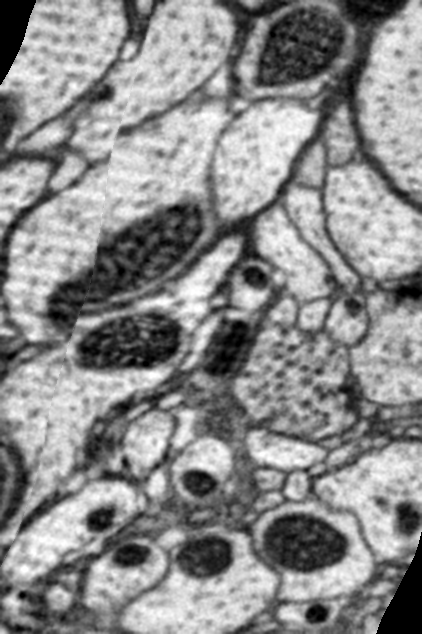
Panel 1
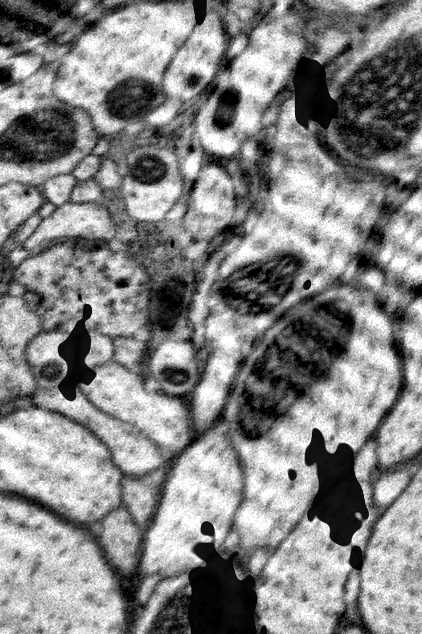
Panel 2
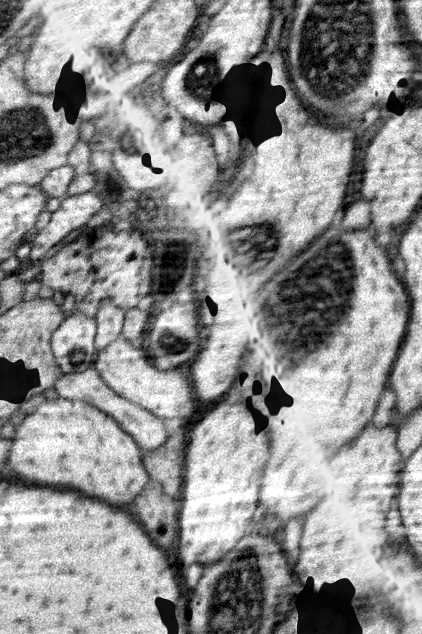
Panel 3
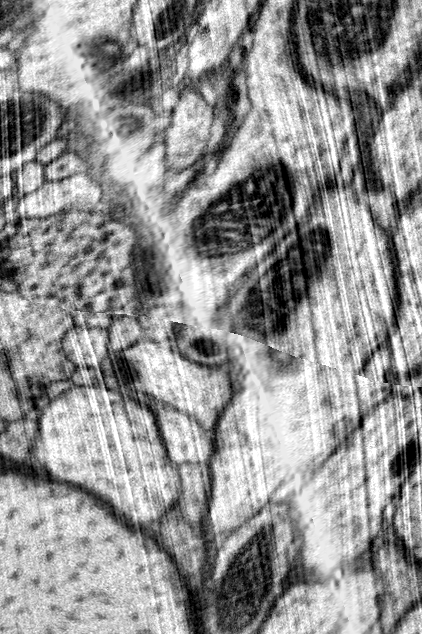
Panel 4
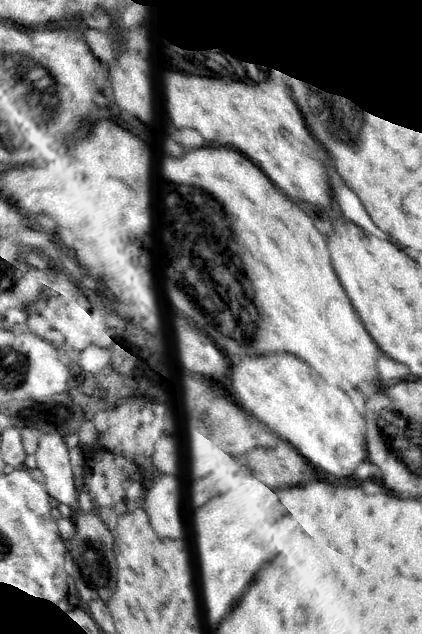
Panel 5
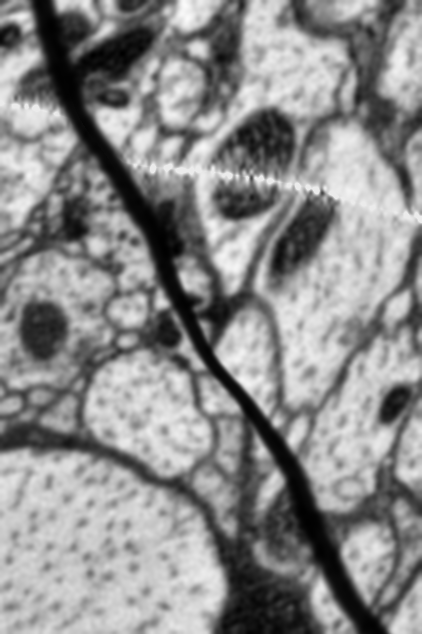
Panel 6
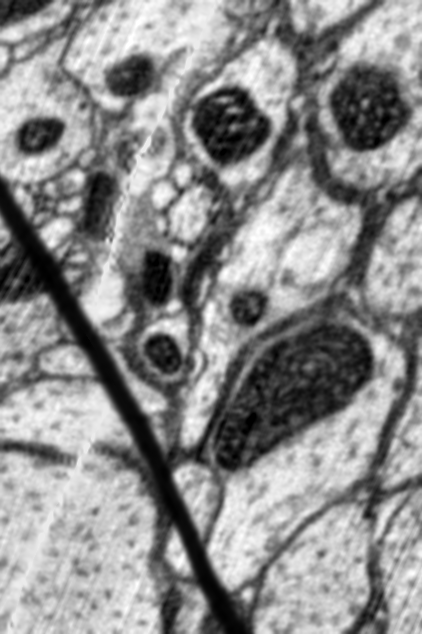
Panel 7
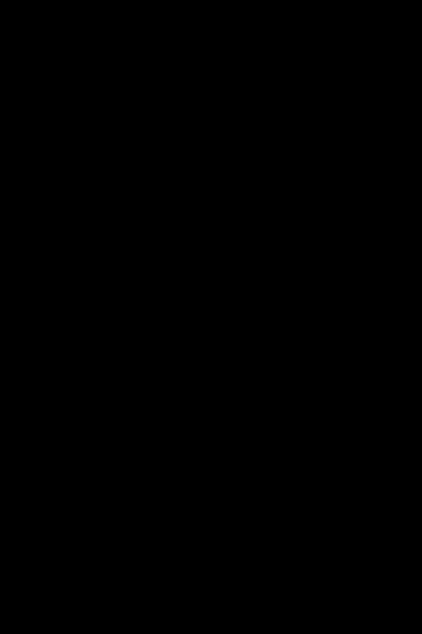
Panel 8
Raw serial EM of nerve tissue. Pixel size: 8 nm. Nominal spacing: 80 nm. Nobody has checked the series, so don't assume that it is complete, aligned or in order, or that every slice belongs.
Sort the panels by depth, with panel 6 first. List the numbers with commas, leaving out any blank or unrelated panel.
6, 4, 1, 2, 3, 5, 7

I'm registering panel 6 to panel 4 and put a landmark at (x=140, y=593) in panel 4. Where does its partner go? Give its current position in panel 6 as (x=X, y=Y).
(x=166, y=536)

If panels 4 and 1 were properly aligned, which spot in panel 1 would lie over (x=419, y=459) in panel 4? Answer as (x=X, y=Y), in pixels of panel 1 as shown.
(x=80, y=93)

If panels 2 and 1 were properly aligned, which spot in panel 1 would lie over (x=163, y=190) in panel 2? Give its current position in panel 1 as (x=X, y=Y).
(x=192, y=464)

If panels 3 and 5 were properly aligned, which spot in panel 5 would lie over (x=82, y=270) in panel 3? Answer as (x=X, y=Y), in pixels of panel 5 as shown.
(x=114, y=469)

